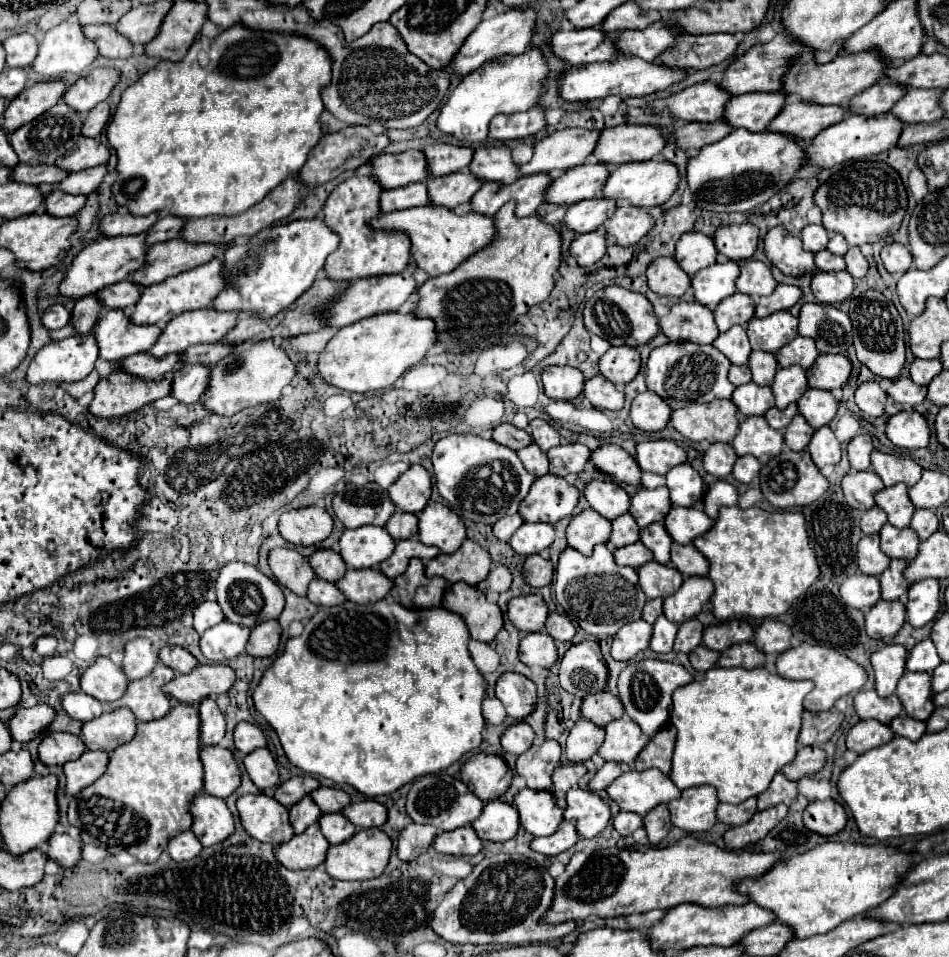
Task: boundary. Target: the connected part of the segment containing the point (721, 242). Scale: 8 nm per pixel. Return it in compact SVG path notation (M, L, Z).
M750 222L738 226L722 226L716 232L714 244L720 254L734 262L748 260L758 248L758 228L754 228Z

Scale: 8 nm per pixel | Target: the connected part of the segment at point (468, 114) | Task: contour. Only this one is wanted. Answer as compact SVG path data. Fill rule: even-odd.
M532 48L518 56L502 56L490 64L468 74L452 92L448 102L442 106L436 126L444 132L454 136L460 142L480 144L486 140L488 124L496 114L514 114L526 112L532 108L542 94L542 84L546 80L548 66L540 50Z

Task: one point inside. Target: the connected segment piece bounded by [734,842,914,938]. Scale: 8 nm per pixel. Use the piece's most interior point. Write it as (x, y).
(813, 892)

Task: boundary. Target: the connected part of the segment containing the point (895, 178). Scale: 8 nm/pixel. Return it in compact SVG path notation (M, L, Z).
M856 160L846 162L826 184L822 184L814 194L814 202L824 214L822 224L828 232L842 234L850 246L862 246L866 242L880 242L900 230L908 208L908 194L900 174L892 166Z

